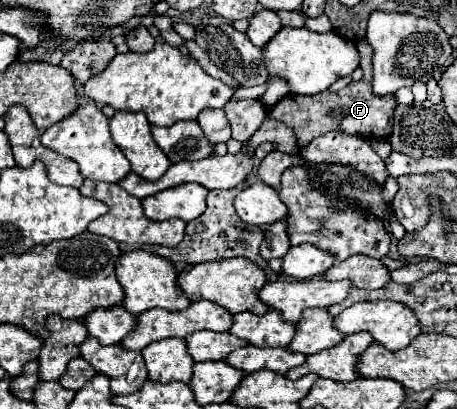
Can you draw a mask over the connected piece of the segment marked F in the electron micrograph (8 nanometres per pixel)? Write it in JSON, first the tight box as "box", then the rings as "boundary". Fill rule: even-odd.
{"box":[269,38,397,149],"boundary":[[[365,38],[356,41],[356,48],[360,55],[359,66],[363,70],[361,81],[351,81],[345,89],[341,89],[337,93],[323,91],[315,97],[291,93],[291,95],[283,97],[275,107],[271,107],[269,117],[285,123],[289,129],[295,131],[299,149],[307,147],[315,137],[325,135],[325,133],[335,131],[335,129],[343,129],[351,135],[361,135],[361,137],[367,137],[367,139],[385,139],[385,137],[391,135],[393,109],[395,109],[397,103],[395,103],[393,95],[379,97],[371,91],[373,49]]]}

